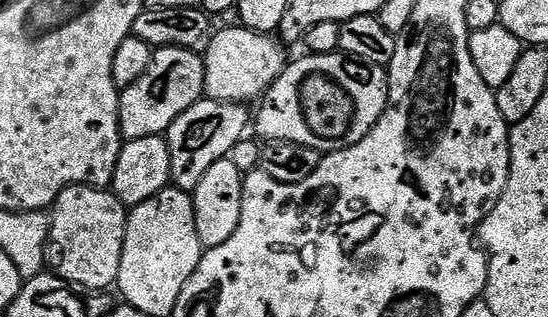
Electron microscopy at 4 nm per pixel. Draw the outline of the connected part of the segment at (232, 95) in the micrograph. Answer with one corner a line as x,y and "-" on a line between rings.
242,27
223,29
217,33
205,45
207,53
203,57
204,94
212,101
236,103
251,103
251,100
254,102
262,98
284,65
288,64
289,57
283,54
284,46
274,36
254,33
253,30

